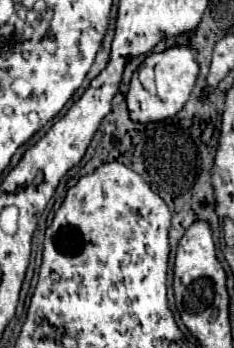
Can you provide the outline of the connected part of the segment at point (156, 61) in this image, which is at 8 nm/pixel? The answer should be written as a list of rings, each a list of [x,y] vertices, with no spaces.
[[[175,45],[165,49],[163,53],[151,53],[147,55],[147,59],[143,61],[145,65],[153,65],[155,67],[155,83],[157,83],[157,91],[149,93],[137,75],[133,75],[131,79],[131,87],[127,93],[127,105],[129,105],[129,113],[133,121],[159,121],[159,119],[167,119],[173,117],[175,113],[179,113],[185,105],[185,101],[189,99],[197,75],[199,75],[199,63],[197,63],[197,53],[191,45]]]

